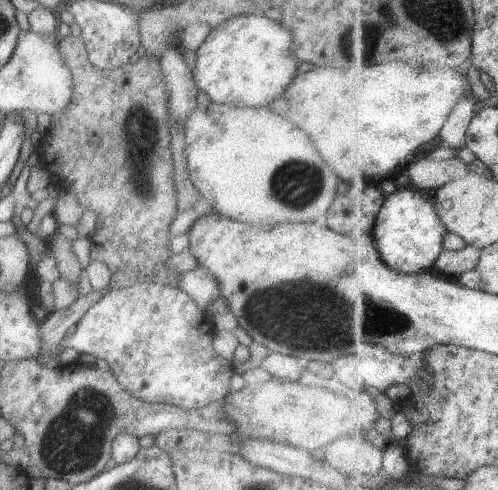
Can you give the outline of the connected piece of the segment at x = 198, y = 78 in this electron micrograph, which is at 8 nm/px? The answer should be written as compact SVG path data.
M240 15L216 25L207 34L200 48L195 51L195 68L192 70L193 85L207 95L211 103L228 106L253 106L261 108L285 91L297 73L297 60L292 56L292 37L277 21L263 15Z

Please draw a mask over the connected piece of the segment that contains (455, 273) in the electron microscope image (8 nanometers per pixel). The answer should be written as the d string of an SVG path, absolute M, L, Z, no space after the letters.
M468 245L463 250L443 249L441 256L438 257L435 269L447 278L457 279L477 267L481 251L472 245Z

